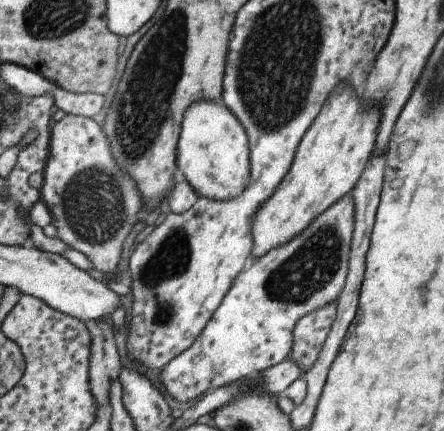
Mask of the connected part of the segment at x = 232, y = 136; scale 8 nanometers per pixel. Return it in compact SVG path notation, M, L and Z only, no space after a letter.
M199 102L186 112L178 144L178 168L199 196L216 201L240 197L250 187L250 137L245 125L225 104Z

